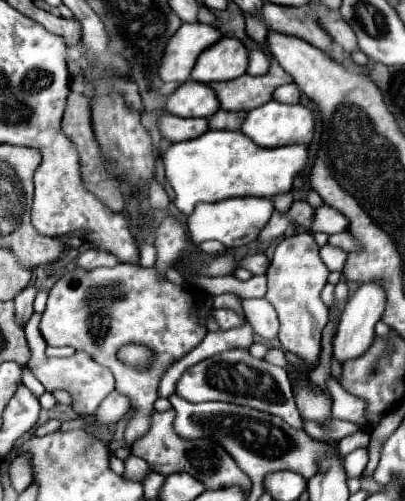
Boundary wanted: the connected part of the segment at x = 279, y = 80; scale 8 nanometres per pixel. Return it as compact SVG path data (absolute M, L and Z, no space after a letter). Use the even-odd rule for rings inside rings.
M268 55L272 61L270 71L262 77L250 77L242 75L232 81L212 83L212 89L216 91L222 109L226 111L252 111L254 107L260 107L262 103L268 103L272 99L272 91L280 85L286 85L292 81L292 77L282 71L278 61Z

